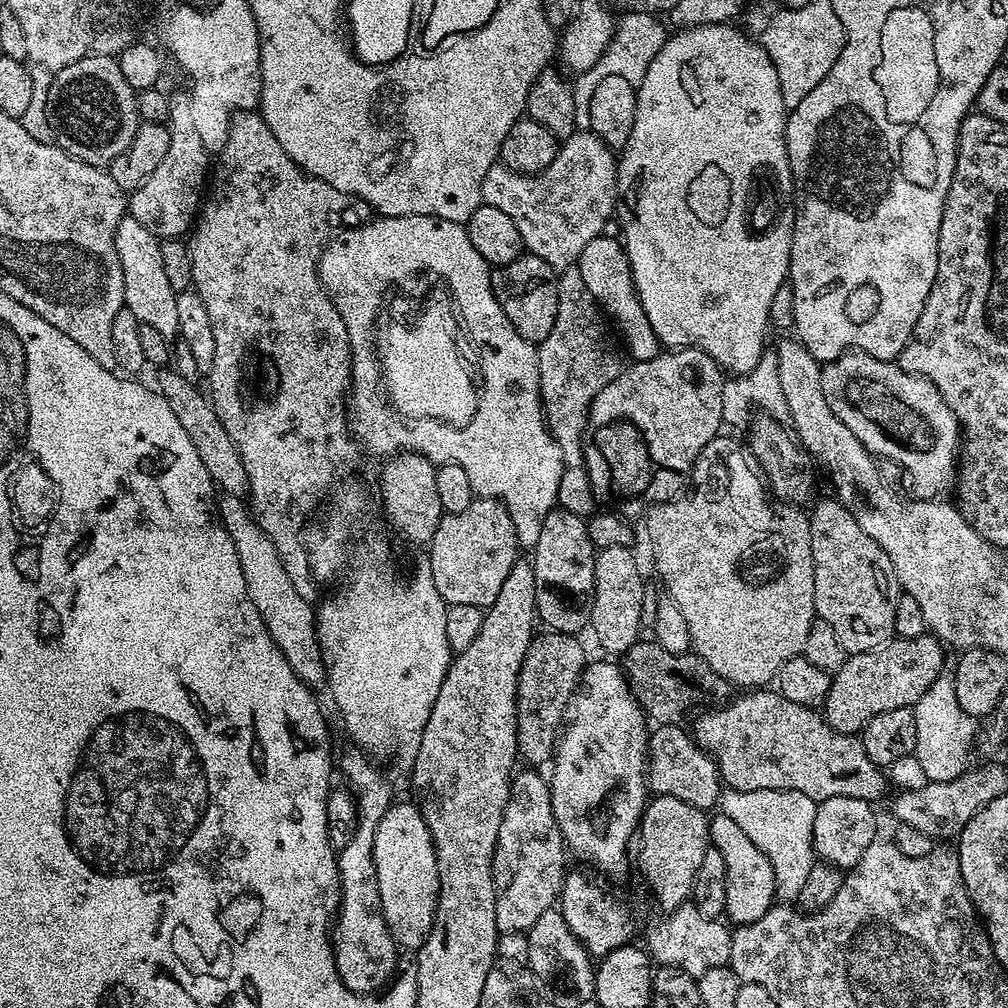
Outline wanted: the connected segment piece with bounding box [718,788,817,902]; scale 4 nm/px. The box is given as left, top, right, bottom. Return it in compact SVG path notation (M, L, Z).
M728 788L721 795L718 805L723 815L734 818L738 826L746 833L760 850L770 858L774 866L774 882L776 883L776 900L780 902L796 902L799 891L806 884L806 878L814 865L814 814L817 801L806 798L806 794L798 794L790 790L746 790L739 792Z

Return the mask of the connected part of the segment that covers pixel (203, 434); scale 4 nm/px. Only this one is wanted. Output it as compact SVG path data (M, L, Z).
M173 368L163 369L158 378L157 389L161 396L166 398L167 405L174 412L175 418L181 423L182 428L190 437L190 442L194 445L194 450L198 453L198 458L210 474L213 485L221 493L229 496L243 497L248 491L248 479L246 478L246 468L242 466L242 458L238 454L238 446L226 434L226 426L218 418L216 409L212 407L209 399L198 392L199 387L184 380Z

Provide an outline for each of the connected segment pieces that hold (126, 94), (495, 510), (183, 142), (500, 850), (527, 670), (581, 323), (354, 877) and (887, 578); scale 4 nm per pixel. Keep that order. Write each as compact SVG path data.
M87 56L55 73L51 77L44 106L49 124L55 132L56 147L87 164L111 164L118 154L128 149L134 134L140 129L142 121L136 105L136 93L137 89L132 88L126 78L122 78L119 59L110 56Z
M476 498L466 510L445 514L440 519L438 530L434 530L434 538L431 544L427 545L426 552L430 574L434 574L434 586L438 586L438 594L442 594L445 604L478 606L487 610L494 602L494 598L498 598L498 593L502 591L502 582L506 582L506 574L518 559L514 522L510 522L510 514L501 500Z
M187 91L172 92L168 97L170 114L168 115L168 133L170 146L166 150L166 158L158 162L158 170L142 182L127 197L127 211L150 234L157 238L180 238L193 227L202 203L202 193L210 176L210 154L206 146L202 146L202 138L194 126L194 110L192 97Z
M517 771L512 777L512 785L508 791L506 810L502 814L502 826L498 826L498 842L492 859L492 881L496 887L496 931L527 933L529 928L538 922L538 917L546 914L558 900L560 887L564 885L566 867L564 856L566 849L564 839L558 830L558 822L552 809L552 789L549 781L539 776L539 771Z
M544 630L541 636L539 633L533 639L522 658L516 691L516 746L519 755L532 763L529 765L547 765L556 751L558 737L565 723L564 711L572 695L575 692L577 695L586 667L584 648L576 640L579 639L571 632Z
M579 267L563 269L558 276L558 318L554 318L554 330L538 345L537 364L544 422L562 454L565 468L584 467L588 411L596 395L610 386L622 370L607 327L600 305L586 290Z
M360 750L348 752L338 760L339 771L341 768L345 778L352 783L350 792L355 799L357 817L352 837L338 852L340 906L330 932L332 955L336 958L336 969L342 982L350 991L365 994L379 993L393 979L397 971L396 952L398 953L397 942L391 936L384 921L383 910L380 909L378 882L373 879L375 868L372 857L375 831L388 805L393 803L394 796L387 778L371 762L373 763Z
M839 499L815 501L816 509L811 509L808 517L810 526L810 542L812 543L812 557L814 558L814 598L816 599L816 615L825 620L834 630L834 638L844 647L845 653L869 652L880 645L888 643L895 633L894 610L898 606L898 598L902 589L894 562L886 558L886 550L858 526L850 509L841 504Z

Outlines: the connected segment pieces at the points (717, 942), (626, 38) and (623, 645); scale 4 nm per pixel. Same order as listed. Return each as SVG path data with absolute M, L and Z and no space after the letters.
M691 902L680 904L677 908L671 909L665 916L668 917L665 920L658 921L649 930L648 944L646 943L647 951L657 965L678 968L688 976L699 978L702 974L706 974L706 970L722 968L728 964L728 959L732 953L732 932L727 923L706 918L706 914L698 911L695 904Z
M635 10L625 11L624 21L617 23L614 28L612 43L598 58L598 62L588 72L581 72L575 77L572 89L574 98L574 114L576 115L576 128L588 128L588 111L590 110L590 94L594 94L594 86L602 82L602 78L617 76L626 78L626 82L639 86L650 62L654 62L654 54L662 48L666 39L666 31L656 21L657 17Z
M606 547L597 553L595 560L595 590L589 625L599 644L612 656L628 652L642 631L641 604L646 584L642 582L632 554L633 551L626 547Z

